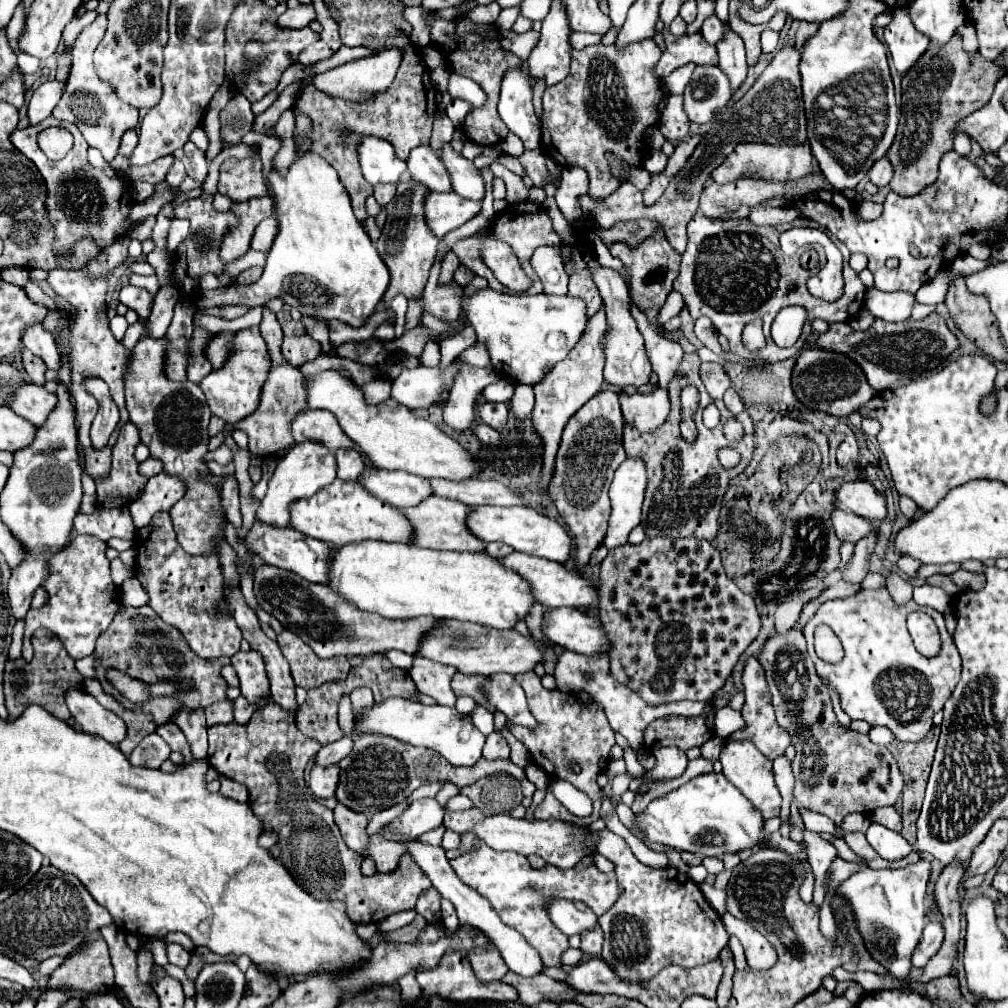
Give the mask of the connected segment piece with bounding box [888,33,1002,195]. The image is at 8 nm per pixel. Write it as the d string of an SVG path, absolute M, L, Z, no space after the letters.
M958 33L944 45L930 45L916 65L904 73L900 131L888 149L888 159L894 165L894 177L890 181L894 193L916 195L936 181L942 155L952 151L954 125L960 117L966 117L988 103L1000 77L1002 65L984 59L980 53L964 51Z

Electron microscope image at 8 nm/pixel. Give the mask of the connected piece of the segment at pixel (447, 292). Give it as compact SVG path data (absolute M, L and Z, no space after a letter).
M438 251L434 264L432 265L432 271L430 271L430 279L428 279L428 285L424 289L424 297L422 297L422 313L430 313L434 315L436 319L444 321L444 323L454 323L462 311L460 311L460 299L454 289L446 289L446 287L440 287L438 285L438 275L440 275L441 263L443 261L443 255L447 252L440 253Z

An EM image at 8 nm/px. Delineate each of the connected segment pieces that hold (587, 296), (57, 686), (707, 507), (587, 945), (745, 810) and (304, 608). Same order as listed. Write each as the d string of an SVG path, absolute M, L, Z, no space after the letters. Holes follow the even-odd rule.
M588 269L584 271L578 271L570 277L570 283L568 283L568 295L570 297L580 297L586 301L586 309L588 309L588 317L592 317L600 305L602 305L602 297L596 289L596 285L592 283L592 277L588 273Z
M36 631L32 637L32 647L34 647L34 657L32 661L24 659L14 659L6 661L4 669L4 695L6 695L6 707L12 717L18 717L28 705L40 705L48 713L54 713L60 717L60 711L66 709L64 705L64 691L70 689L82 689L82 675L74 667L74 659L70 657L68 663L68 653L64 651L62 643L52 635L50 631Z
M686 353L680 363L680 371L676 373L676 379L672 379L672 383L668 387L672 411L670 411L670 417L664 423L664 427L660 427L660 431L640 433L632 425L624 427L626 455L630 459L636 459L636 457L642 459L646 465L646 471L648 471L648 487L646 487L646 497L644 497L644 505L642 505L642 523L640 523L648 537L674 537L674 539L676 537L702 537L706 541L712 541L718 531L718 513L720 513L720 503L722 503L724 491L726 491L730 479L736 477L738 473L742 473L752 459L754 429L752 429L752 421L746 411L740 415L732 415L722 401L714 401L722 413L720 425L714 429L704 427L702 411L708 403L712 403L712 399L704 389L704 383L698 375L698 367L700 367L698 355ZM686 385L696 385L700 391L700 407L694 415L698 435L692 443L688 443L680 435L680 429L678 429L678 425L680 425L680 391ZM730 419L736 419L744 427L744 437L740 441L728 441L724 437L722 429L724 429L724 423ZM724 447L736 449L742 455L740 465L736 465L734 469L724 469L718 461L718 451Z
M596 925L594 929L590 929L588 933L582 933L582 945L580 949L588 955L600 955L602 949L602 929Z
M702 773L676 791L652 799L640 815L634 815L632 827L650 843L670 845L676 851L690 851L696 855L722 857L726 851L756 851L762 843L762 815L754 805L724 777L724 773Z
M260 565L254 573L254 597L258 607L274 615L284 629L300 635L318 657L336 657L336 655L372 655L388 649L398 649L414 655L418 641L436 619L414 617L414 619L384 619L380 615L364 613L350 603L344 603L340 595L332 593L322 583L310 583L300 575L294 575L286 569L274 565Z

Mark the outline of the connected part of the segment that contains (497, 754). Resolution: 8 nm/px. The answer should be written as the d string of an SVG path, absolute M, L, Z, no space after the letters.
M492 731L486 737L486 745L484 745L484 753L486 759L508 759L510 757L510 747L508 741L504 737L500 737L496 731Z

